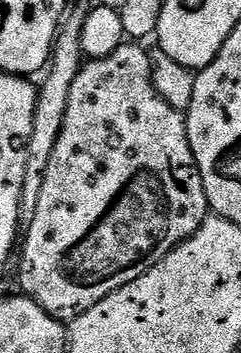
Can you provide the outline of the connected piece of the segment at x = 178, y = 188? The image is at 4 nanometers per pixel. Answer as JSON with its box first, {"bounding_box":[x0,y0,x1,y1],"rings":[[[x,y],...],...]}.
{"bounding_box":[18,41,210,321],"rings":[[[126,41],[110,56],[103,59],[91,59],[83,62],[76,81],[72,81],[72,93],[68,93],[68,109],[64,113],[64,125],[60,129],[60,137],[56,141],[56,149],[52,149],[52,158],[48,161],[48,169],[44,169],[44,186],[40,189],[40,202],[36,205],[36,217],[32,217],[32,221],[25,228],[24,242],[20,247],[20,255],[22,251],[22,260],[18,263],[18,283],[20,286],[21,294],[29,295],[30,298],[36,300],[50,315],[63,321],[73,321],[79,313],[89,309],[92,305],[96,305],[100,301],[104,301],[104,297],[108,297],[108,293],[116,293],[116,289],[120,289],[124,285],[128,285],[132,281],[136,281],[140,277],[144,277],[144,273],[148,273],[148,269],[152,269],[161,261],[170,251],[174,251],[186,239],[190,239],[196,232],[202,228],[202,223],[208,218],[210,211],[210,202],[206,200],[204,193],[204,181],[198,172],[196,165],[196,157],[192,153],[192,145],[188,141],[188,129],[186,128],[186,116],[181,110],[174,108],[165,100],[165,97],[157,91],[157,85],[154,83],[154,64],[152,62],[152,55],[145,51],[142,47],[137,47],[131,41]]]}

